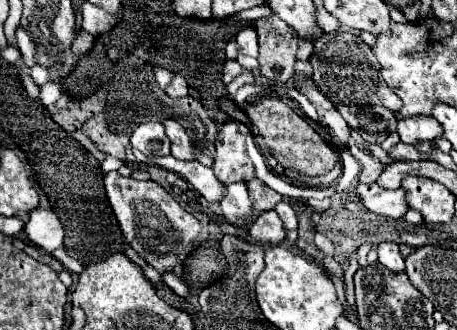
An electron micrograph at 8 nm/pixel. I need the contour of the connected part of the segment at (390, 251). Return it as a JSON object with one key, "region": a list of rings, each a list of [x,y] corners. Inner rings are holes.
{"region":[[[381,243],[381,245],[377,245],[377,253],[379,253],[379,261],[393,273],[405,271],[405,261],[401,257],[397,243]]]}

